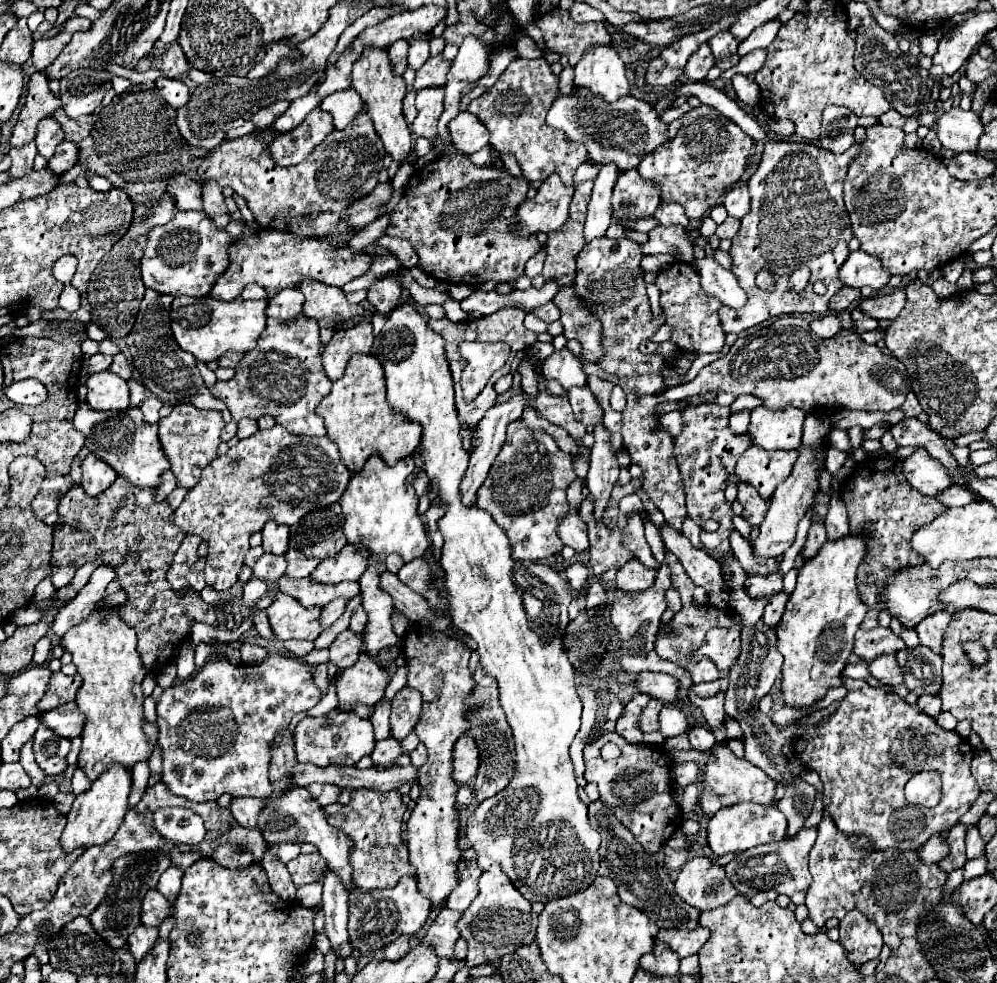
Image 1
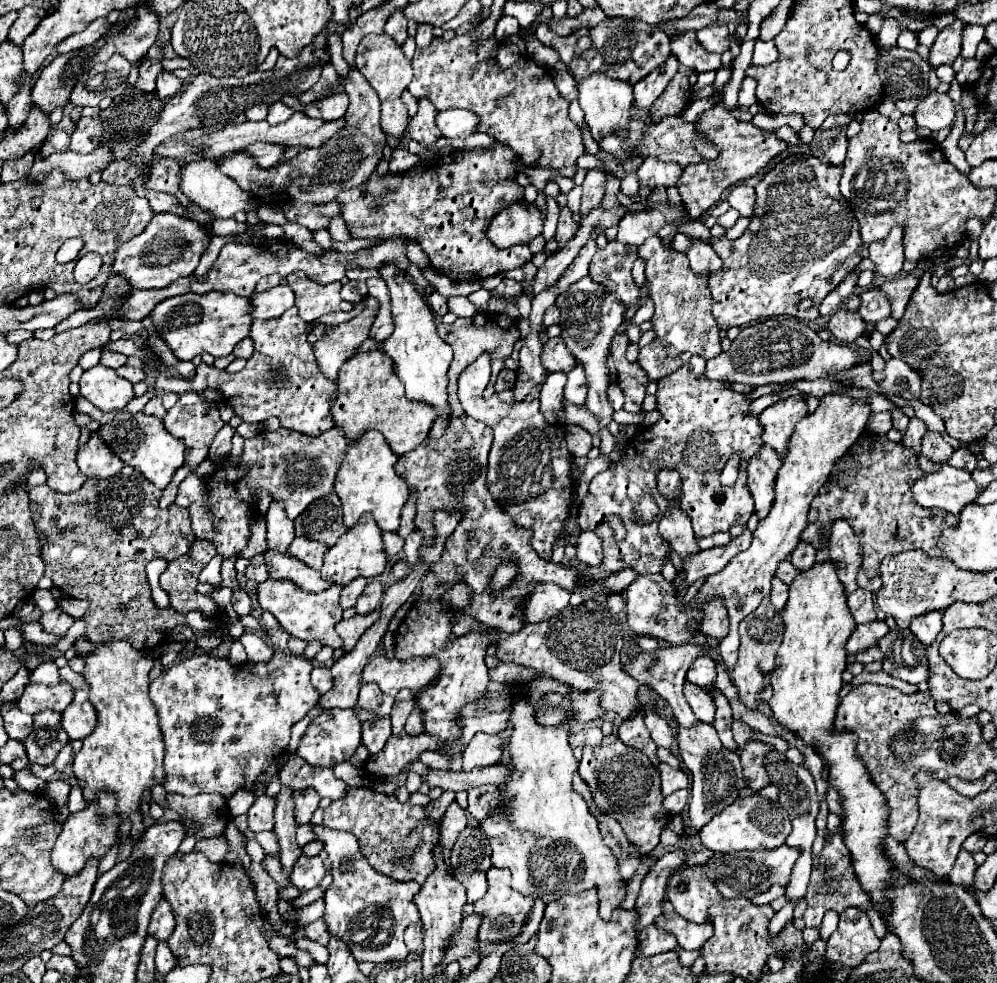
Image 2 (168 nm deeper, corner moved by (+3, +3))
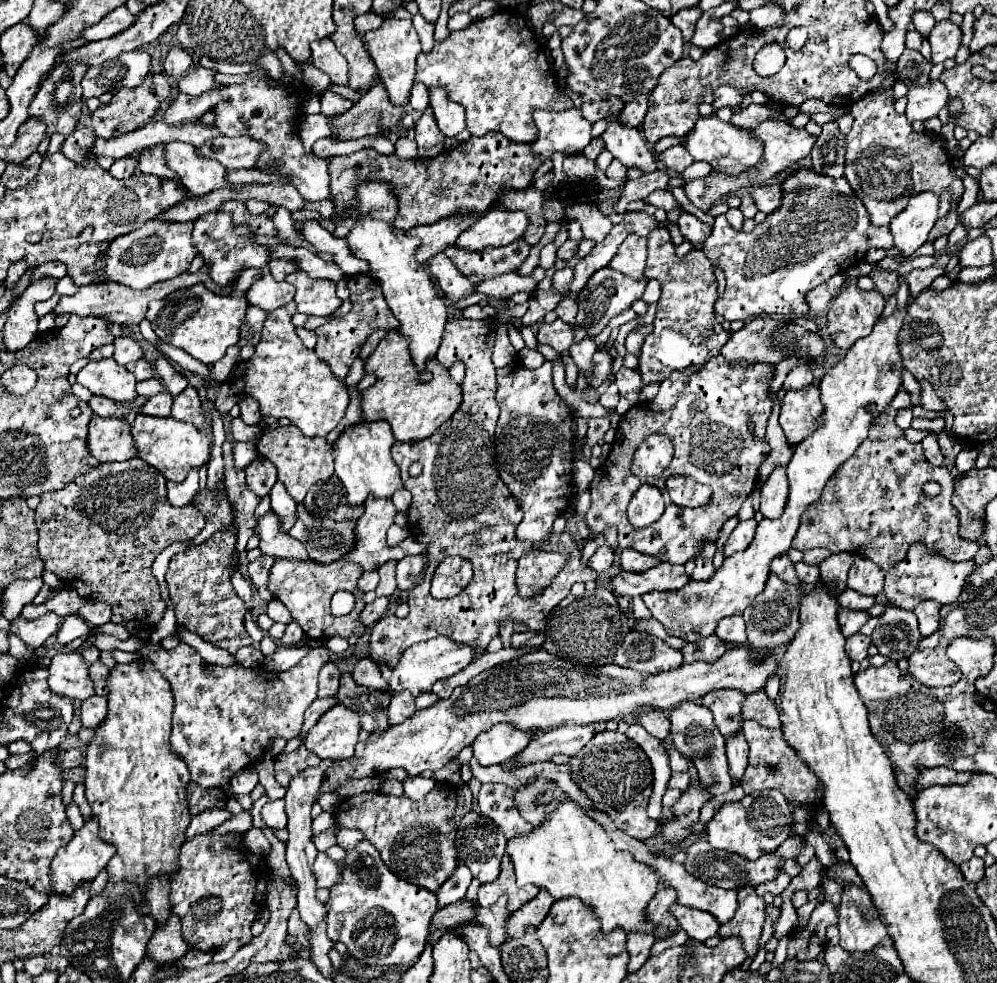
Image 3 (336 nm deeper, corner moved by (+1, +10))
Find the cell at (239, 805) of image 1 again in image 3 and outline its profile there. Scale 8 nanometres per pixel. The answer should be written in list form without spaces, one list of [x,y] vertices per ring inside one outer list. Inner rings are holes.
[[[284,799],[268,801],[262,807],[262,819],[272,829],[284,829],[286,827],[286,813],[284,813]]]

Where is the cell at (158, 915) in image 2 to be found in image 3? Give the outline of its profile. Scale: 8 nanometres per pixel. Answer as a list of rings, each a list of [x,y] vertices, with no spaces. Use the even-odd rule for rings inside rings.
[[[170,915],[170,919],[164,923],[164,927],[156,927],[150,943],[148,943],[148,955],[160,963],[174,963],[188,951],[188,945],[182,939],[180,933],[180,919],[178,915]]]

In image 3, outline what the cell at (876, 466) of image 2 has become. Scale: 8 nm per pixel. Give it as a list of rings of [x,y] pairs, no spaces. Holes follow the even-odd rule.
[[[888,407],[874,419],[868,437],[856,453],[834,471],[820,499],[804,513],[792,547],[798,551],[814,547],[826,547],[832,553],[848,551],[872,559],[884,573],[902,561],[914,543],[926,543],[926,547],[942,551],[950,561],[974,559],[980,545],[958,535],[960,519],[950,503],[954,492],[952,475],[945,467],[930,467],[922,445],[906,441],[894,417],[896,411]],[[934,480],[942,485],[942,491],[936,497],[928,497],[922,487]]]

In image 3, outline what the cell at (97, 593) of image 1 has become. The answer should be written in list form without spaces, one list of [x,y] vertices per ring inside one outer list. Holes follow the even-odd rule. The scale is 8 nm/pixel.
[[[48,611],[46,615],[38,617],[36,621],[26,621],[22,617],[18,617],[16,621],[12,621],[12,633],[18,635],[28,649],[38,649],[46,643],[46,639],[50,635],[54,635],[62,625],[62,617],[56,615],[54,611]]]

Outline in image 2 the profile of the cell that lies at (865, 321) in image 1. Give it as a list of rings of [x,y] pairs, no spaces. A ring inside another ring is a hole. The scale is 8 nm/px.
[[[880,288],[862,290],[862,306],[858,312],[866,322],[874,324],[890,316],[890,300]]]

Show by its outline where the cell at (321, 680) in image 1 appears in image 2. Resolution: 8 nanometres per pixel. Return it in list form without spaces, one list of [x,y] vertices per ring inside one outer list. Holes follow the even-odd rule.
[[[316,666],[312,670],[312,684],[320,694],[326,694],[332,688],[332,676],[328,666]]]

